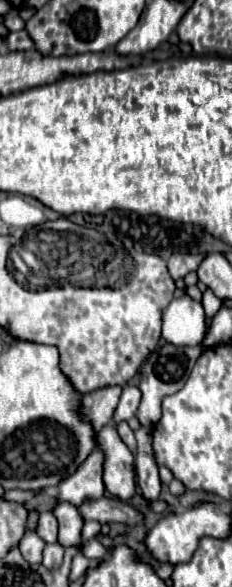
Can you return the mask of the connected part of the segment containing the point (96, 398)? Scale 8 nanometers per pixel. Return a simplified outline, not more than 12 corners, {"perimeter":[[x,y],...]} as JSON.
{"perimeter":[[121,387],[91,391],[81,409],[99,431],[113,419]]}

